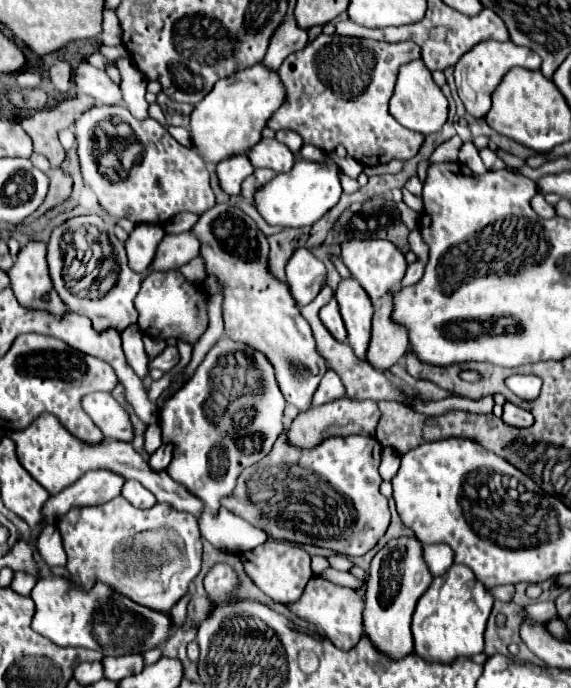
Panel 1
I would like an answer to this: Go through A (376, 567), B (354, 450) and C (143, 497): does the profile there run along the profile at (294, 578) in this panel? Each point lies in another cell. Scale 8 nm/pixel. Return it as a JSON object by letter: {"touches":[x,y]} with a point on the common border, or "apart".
{"A":"apart","B":{"touches":[284,540]},"C":"apart"}

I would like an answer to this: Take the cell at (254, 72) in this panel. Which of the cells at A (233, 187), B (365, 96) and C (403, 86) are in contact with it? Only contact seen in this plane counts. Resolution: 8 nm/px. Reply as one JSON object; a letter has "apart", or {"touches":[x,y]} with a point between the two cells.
{"A":{"touches":[229,157]},"B":{"touches":[285,98]},"C":"apart"}

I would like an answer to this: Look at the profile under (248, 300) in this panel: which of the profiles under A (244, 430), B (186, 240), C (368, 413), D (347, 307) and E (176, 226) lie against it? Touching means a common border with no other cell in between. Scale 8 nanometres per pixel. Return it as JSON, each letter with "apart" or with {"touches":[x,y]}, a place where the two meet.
{"A":{"touches":[267,359]},"B":{"touches":[199,239]},"C":{"touches":[304,410]},"D":"apart","E":{"touches":[195,222]}}

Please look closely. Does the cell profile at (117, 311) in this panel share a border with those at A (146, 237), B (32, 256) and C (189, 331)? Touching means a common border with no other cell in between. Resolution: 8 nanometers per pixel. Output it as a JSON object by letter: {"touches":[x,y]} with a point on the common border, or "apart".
{"A":{"touches":[133,269]},"B":{"touches":[52,281]},"C":{"touches":[134,301]}}

